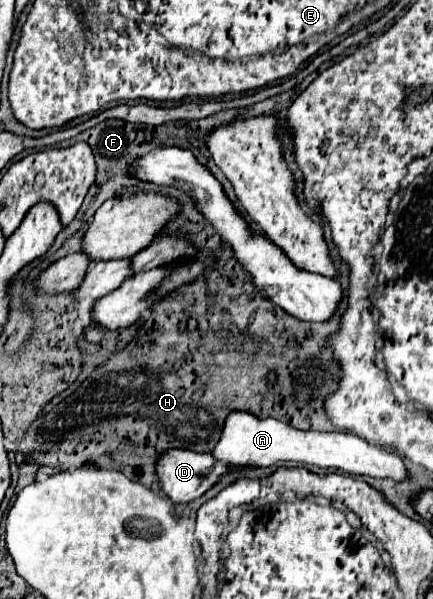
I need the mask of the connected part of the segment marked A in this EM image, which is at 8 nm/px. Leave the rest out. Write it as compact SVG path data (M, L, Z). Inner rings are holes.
M231 412L225 420L221 442L215 446L213 456L221 458L221 462L233 464L255 464L255 466L269 467L277 461L295 461L305 466L319 466L319 468L339 468L349 475L375 476L375 478L391 478L391 480L405 480L407 468L401 458L389 454L384 447L367 444L365 440L357 438L349 432L303 432L275 418L259 420L249 412Z

